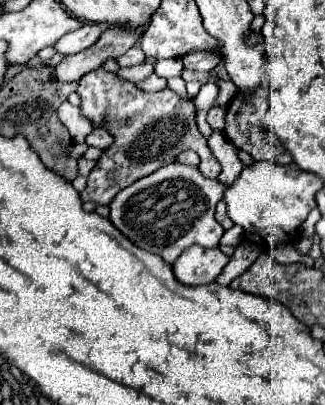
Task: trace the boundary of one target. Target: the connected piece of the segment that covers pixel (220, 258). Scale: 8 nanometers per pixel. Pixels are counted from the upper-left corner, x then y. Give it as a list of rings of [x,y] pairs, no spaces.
[[[189,247],[177,261],[173,263],[173,273],[179,283],[183,285],[203,285],[213,283],[223,267],[227,265],[229,257],[219,249],[203,249],[203,247]]]

